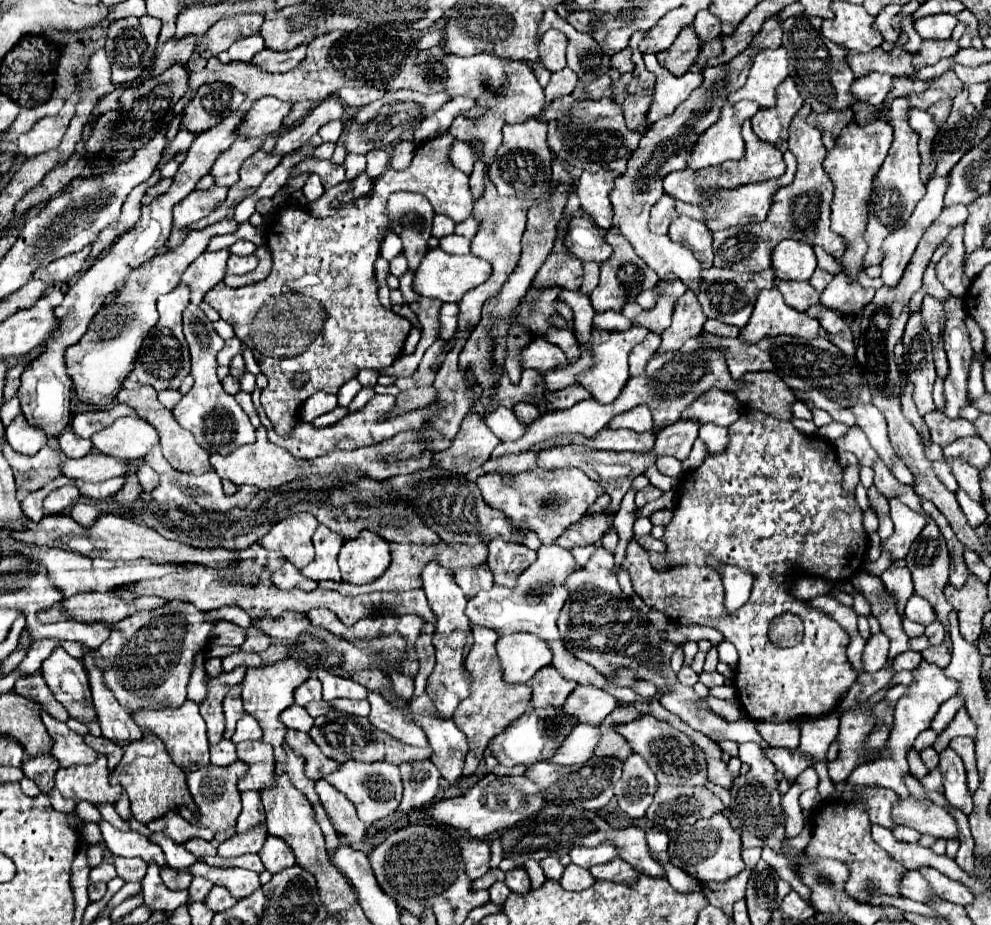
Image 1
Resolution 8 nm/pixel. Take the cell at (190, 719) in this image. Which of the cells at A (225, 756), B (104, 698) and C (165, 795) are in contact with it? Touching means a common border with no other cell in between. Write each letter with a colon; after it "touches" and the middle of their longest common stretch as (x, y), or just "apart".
A: touches (209, 754)
B: touches (136, 723)
C: touches (166, 750)

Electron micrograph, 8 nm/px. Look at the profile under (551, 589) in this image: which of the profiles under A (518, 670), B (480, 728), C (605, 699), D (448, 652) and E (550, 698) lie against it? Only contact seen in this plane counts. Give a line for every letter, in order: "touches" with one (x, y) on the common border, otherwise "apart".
A: touches (536, 636)
B: touches (486, 627)
C: touches (593, 685)
D: touches (465, 612)
E: touches (563, 676)

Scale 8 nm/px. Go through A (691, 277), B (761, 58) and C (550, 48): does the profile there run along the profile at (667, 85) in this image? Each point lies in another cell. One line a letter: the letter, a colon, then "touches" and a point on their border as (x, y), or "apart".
A: touches (681, 102)
B: apart
C: apart

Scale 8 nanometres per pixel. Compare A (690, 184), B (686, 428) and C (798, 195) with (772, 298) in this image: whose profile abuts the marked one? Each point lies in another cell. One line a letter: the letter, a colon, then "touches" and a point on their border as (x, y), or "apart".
A: apart
B: apart
C: apart

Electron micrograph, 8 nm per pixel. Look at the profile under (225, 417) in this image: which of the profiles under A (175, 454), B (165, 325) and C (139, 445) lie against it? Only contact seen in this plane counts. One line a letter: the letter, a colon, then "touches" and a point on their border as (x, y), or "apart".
A: touches (191, 433)
B: touches (185, 337)
C: apart

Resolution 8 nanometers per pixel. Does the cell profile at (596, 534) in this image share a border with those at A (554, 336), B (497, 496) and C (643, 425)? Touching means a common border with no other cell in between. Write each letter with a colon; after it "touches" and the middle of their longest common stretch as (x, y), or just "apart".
A: apart
B: touches (568, 527)
C: apart

